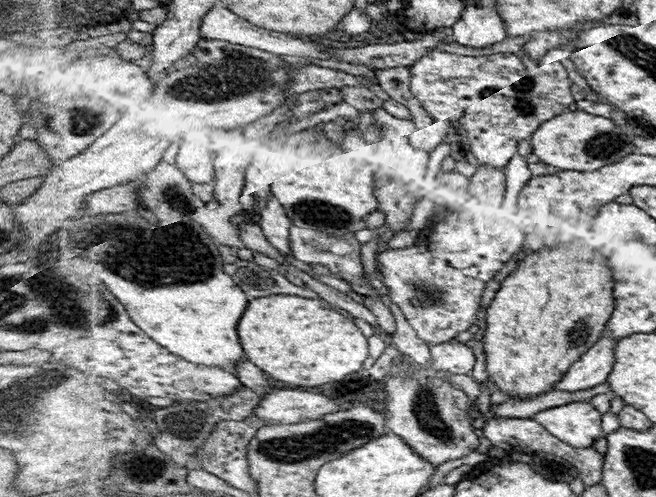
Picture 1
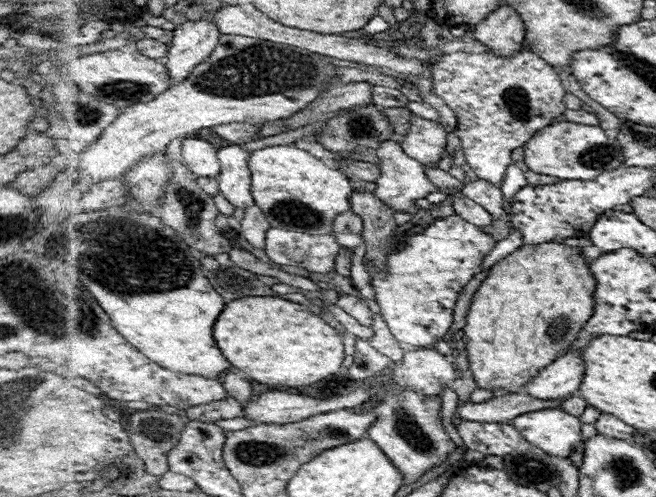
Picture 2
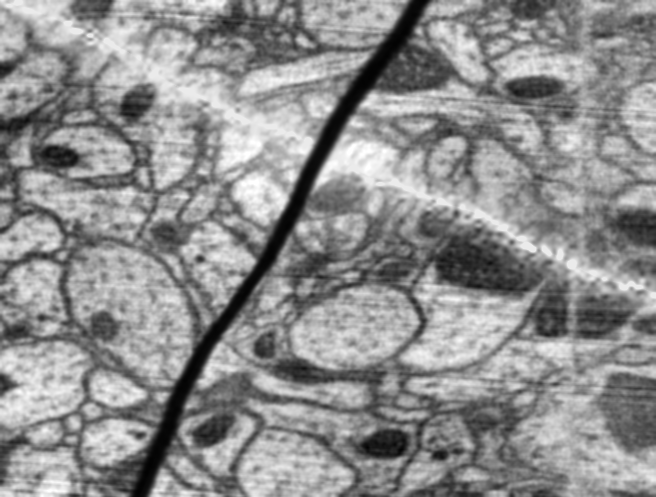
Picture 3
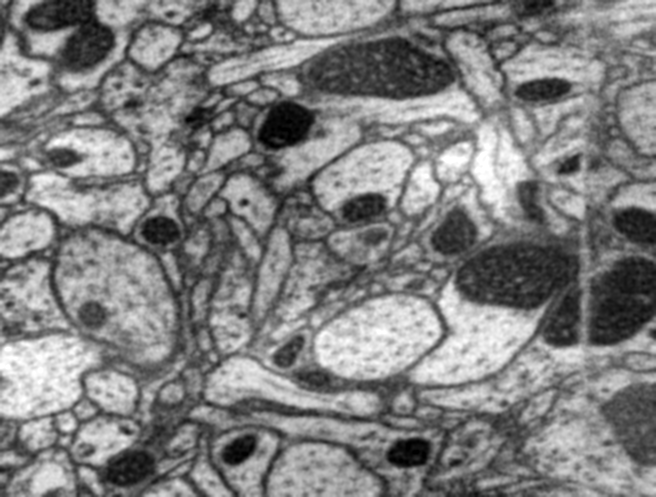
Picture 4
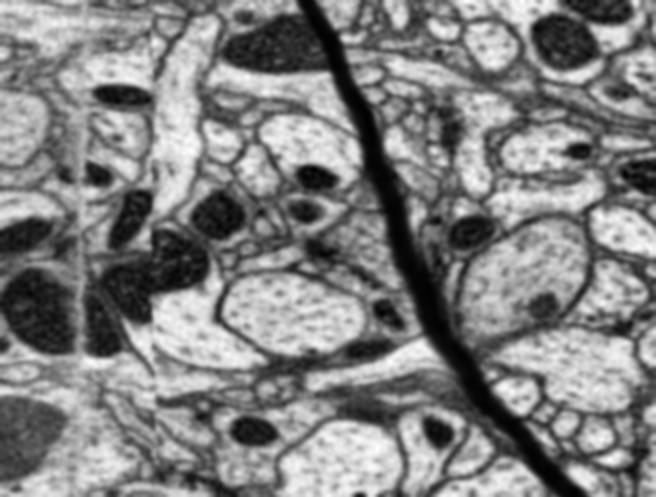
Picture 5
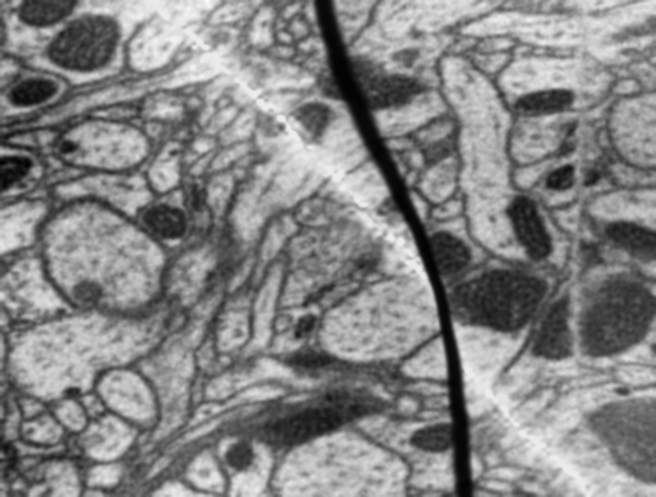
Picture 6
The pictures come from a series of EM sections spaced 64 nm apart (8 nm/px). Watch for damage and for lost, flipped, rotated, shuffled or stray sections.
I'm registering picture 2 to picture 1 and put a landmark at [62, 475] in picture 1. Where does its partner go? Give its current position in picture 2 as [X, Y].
[39, 478]

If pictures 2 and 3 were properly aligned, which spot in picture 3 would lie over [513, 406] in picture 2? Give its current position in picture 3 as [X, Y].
[154, 413]

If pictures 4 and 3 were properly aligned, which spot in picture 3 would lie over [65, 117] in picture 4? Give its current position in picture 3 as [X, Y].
[63, 116]

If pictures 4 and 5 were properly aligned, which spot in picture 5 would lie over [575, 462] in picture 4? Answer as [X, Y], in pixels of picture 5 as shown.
[87, 472]

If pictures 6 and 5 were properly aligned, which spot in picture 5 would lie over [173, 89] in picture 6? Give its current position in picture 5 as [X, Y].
[472, 95]

